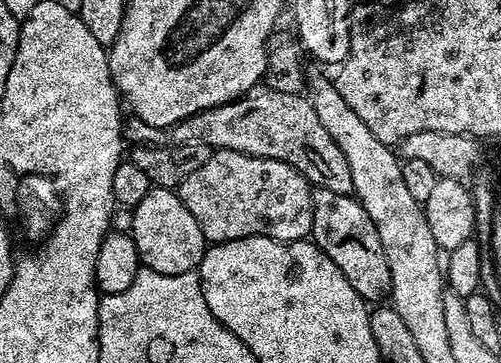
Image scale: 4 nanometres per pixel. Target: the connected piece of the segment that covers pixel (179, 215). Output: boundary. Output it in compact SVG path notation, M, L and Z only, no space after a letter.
M151 186L148 197L132 210L134 216L129 234L134 237L142 267L169 275L198 270L208 244L204 233L200 233L200 225L196 225L196 217L188 213L188 205L184 205L177 190Z

